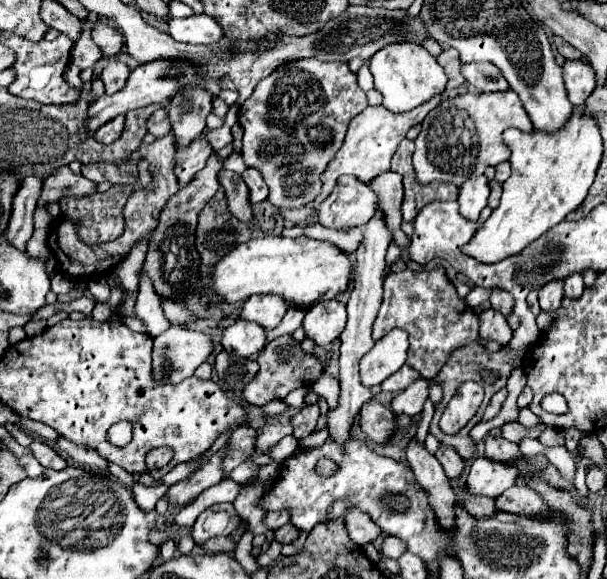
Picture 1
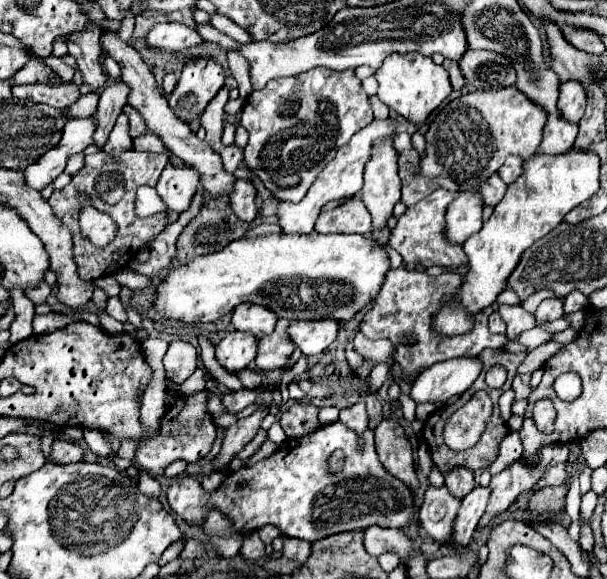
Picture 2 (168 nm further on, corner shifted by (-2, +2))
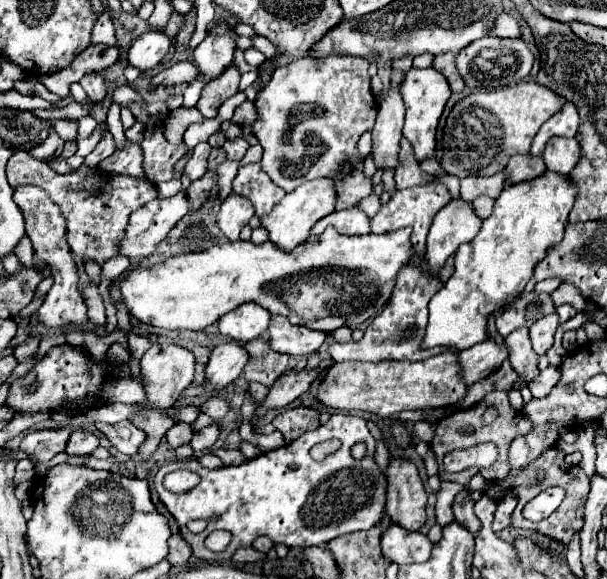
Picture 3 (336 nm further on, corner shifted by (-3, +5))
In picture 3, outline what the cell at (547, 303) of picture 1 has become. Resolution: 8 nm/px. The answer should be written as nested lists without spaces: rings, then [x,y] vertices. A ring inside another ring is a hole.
[[[546,314],[544,318],[538,318],[532,328],[530,328],[530,340],[532,340],[532,350],[536,354],[544,354],[552,346],[554,332],[558,328],[558,314]]]

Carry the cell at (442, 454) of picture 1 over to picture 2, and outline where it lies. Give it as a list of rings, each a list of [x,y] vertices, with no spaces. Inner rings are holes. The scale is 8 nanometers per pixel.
[[[457,467],[455,471],[451,471],[445,477],[445,485],[447,485],[449,493],[453,497],[459,497],[459,499],[463,499],[467,493],[471,493],[471,489],[477,487],[473,473],[469,469],[465,469],[465,467]]]

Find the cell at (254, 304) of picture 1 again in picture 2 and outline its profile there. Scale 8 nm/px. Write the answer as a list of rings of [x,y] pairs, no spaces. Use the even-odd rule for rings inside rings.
[[[243,303],[237,305],[233,309],[233,317],[231,323],[235,327],[235,331],[243,331],[243,333],[251,333],[257,339],[265,337],[267,333],[271,333],[275,329],[277,317],[273,311],[261,307],[261,305],[251,305],[251,303]]]

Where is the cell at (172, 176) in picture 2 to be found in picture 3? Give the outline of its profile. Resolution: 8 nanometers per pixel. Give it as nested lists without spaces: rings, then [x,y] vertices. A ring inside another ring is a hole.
[[[180,190],[176,196],[170,198],[154,198],[148,204],[144,204],[140,210],[132,212],[130,216],[130,224],[126,228],[126,236],[124,242],[120,242],[120,254],[130,256],[130,260],[136,258],[146,258],[156,250],[156,244],[166,238],[168,230],[172,230],[172,226],[190,210],[190,200],[186,196],[184,190]]]

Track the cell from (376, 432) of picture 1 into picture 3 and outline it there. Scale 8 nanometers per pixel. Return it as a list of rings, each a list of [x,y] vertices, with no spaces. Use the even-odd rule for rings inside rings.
[[[390,456],[386,514],[408,530],[418,530],[426,522],[426,490],[412,460]]]

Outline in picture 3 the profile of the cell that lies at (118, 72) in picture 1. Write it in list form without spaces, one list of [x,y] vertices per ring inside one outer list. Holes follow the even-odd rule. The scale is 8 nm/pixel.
[[[104,130],[104,132],[102,132],[102,140],[100,140],[98,146],[86,156],[84,164],[86,164],[86,166],[98,166],[98,164],[100,164],[106,156],[110,156],[114,150],[116,150],[114,138],[112,138],[110,130]]]

